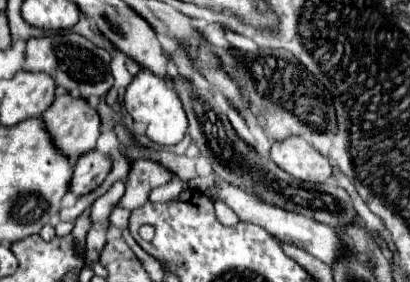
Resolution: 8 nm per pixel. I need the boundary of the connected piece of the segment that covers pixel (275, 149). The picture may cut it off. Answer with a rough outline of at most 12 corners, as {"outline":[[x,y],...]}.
{"outline":[[300,136],[276,140],[270,158],[306,182],[326,182],[330,162]]}

